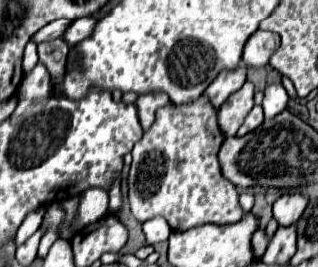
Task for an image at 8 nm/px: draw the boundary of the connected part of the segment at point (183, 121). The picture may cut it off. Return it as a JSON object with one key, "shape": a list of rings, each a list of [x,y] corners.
{"shape":[[[203,94],[199,100],[181,106],[163,106],[157,110],[155,122],[149,130],[143,132],[143,138],[133,148],[133,164],[129,172],[129,204],[131,212],[139,222],[145,222],[153,216],[163,216],[171,230],[189,230],[201,224],[235,224],[245,216],[245,210],[239,204],[239,192],[231,182],[221,174],[217,152],[225,140],[217,126],[217,110]]]}

